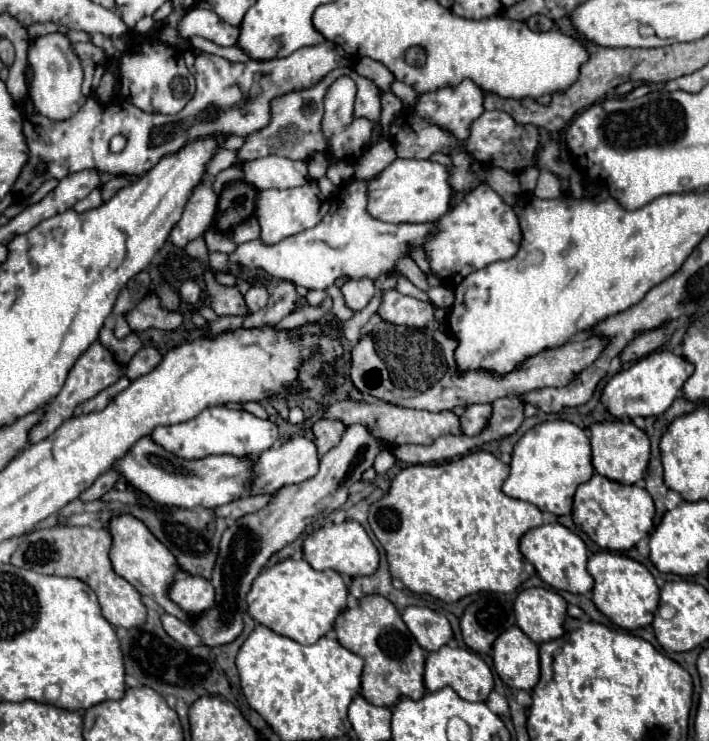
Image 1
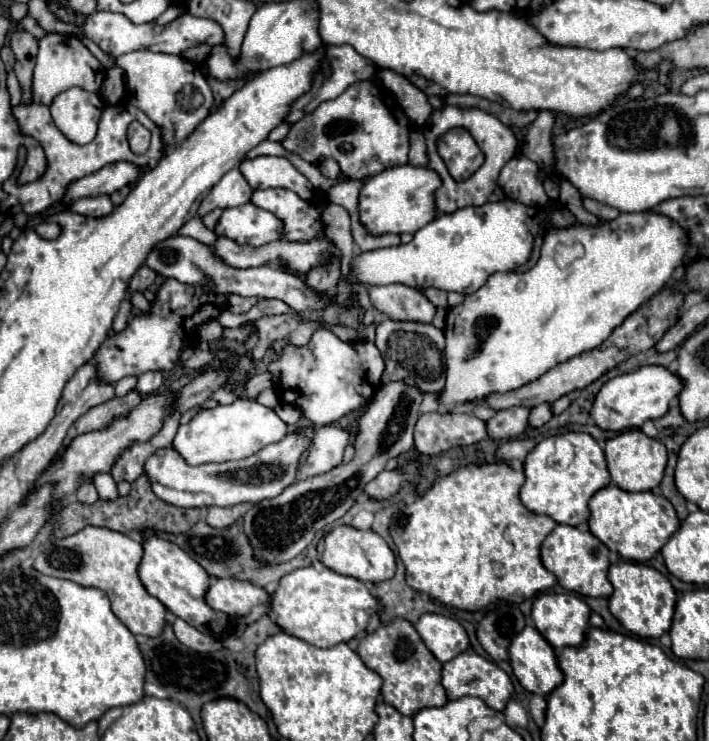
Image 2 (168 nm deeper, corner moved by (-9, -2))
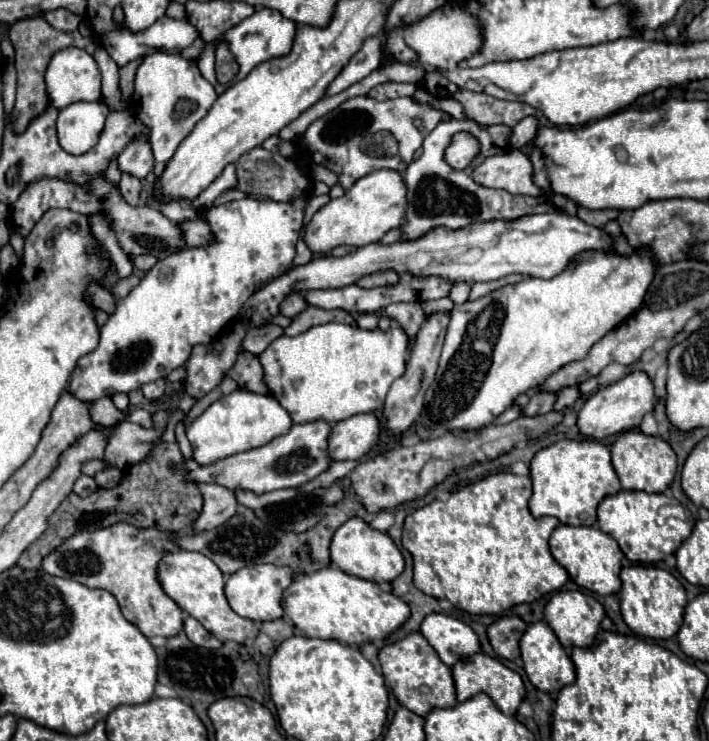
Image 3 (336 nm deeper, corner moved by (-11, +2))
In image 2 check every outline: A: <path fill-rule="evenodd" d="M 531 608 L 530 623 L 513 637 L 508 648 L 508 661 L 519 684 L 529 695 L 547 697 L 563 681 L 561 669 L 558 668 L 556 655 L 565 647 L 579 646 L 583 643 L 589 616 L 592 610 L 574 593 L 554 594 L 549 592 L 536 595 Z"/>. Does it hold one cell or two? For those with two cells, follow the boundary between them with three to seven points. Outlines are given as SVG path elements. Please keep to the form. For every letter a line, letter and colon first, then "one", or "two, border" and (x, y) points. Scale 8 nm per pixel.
A: two, border (529, 623), (542, 637), (556, 652)

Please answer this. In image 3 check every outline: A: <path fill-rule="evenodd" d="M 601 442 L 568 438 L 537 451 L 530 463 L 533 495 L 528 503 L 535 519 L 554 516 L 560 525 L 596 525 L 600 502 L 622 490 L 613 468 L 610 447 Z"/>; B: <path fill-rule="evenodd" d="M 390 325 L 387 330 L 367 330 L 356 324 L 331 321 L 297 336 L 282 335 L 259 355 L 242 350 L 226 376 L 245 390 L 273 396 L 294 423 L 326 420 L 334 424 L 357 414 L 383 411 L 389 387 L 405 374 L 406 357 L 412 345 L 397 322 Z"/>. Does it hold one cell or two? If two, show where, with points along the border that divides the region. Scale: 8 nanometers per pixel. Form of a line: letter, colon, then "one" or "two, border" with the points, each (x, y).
A: one
B: two, border (258, 355), (262, 368), (262, 382), (268, 392)

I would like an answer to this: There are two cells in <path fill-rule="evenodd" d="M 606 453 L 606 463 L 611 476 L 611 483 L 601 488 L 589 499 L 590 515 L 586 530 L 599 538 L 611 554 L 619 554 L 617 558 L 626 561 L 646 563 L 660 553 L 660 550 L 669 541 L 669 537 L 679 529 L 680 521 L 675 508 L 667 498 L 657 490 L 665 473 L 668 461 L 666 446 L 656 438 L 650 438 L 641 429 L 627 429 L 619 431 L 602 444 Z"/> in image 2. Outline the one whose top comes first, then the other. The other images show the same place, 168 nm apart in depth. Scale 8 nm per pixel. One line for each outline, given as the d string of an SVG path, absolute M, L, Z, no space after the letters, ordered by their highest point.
M641 429L619 431L602 444L611 483L627 492L648 492L657 490L665 473L668 461L666 446L656 438L650 438Z
M610 483L595 492L588 505L590 515L586 530L599 538L611 554L617 552L617 558L626 561L646 563L654 558L680 525L675 508L659 490L627 492Z

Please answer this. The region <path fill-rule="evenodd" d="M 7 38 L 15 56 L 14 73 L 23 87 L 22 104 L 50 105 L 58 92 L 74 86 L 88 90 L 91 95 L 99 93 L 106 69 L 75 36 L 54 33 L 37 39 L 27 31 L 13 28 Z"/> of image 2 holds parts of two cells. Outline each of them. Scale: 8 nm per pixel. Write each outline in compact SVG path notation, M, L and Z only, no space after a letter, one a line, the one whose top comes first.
M16 28L10 31L7 38L15 56L14 73L23 87L22 104L32 104L32 78L38 54L38 39Z
M57 33L46 34L38 39L38 54L32 78L32 102L50 105L58 92L74 86L88 90L91 95L97 95L103 85L104 76L106 69L80 39Z

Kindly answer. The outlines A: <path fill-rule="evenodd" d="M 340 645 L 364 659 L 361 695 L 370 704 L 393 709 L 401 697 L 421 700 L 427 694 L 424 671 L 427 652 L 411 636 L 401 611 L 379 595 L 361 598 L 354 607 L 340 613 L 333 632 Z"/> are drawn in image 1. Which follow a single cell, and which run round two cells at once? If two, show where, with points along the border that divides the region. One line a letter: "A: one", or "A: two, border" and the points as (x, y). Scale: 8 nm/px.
A: one

